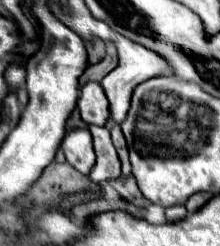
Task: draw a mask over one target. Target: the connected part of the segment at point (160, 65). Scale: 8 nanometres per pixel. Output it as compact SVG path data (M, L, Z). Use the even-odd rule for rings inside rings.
M116 35L114 39L116 43L116 49L118 49L118 67L114 71L110 71L100 83L104 87L104 93L108 95L110 99L110 111L112 111L112 121L116 123L122 123L126 113L128 113L128 107L130 107L130 97L132 97L132 91L136 89L136 85L152 79L152 77L158 77L158 75L170 75L170 65L164 57L160 57L158 53L122 37L122 35Z

